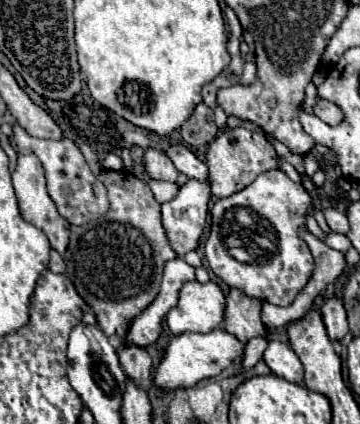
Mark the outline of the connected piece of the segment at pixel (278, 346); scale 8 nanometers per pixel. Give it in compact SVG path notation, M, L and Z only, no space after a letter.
M278 340L270 342L264 352L264 362L276 376L282 376L294 384L302 384L304 366L286 342L278 342Z

